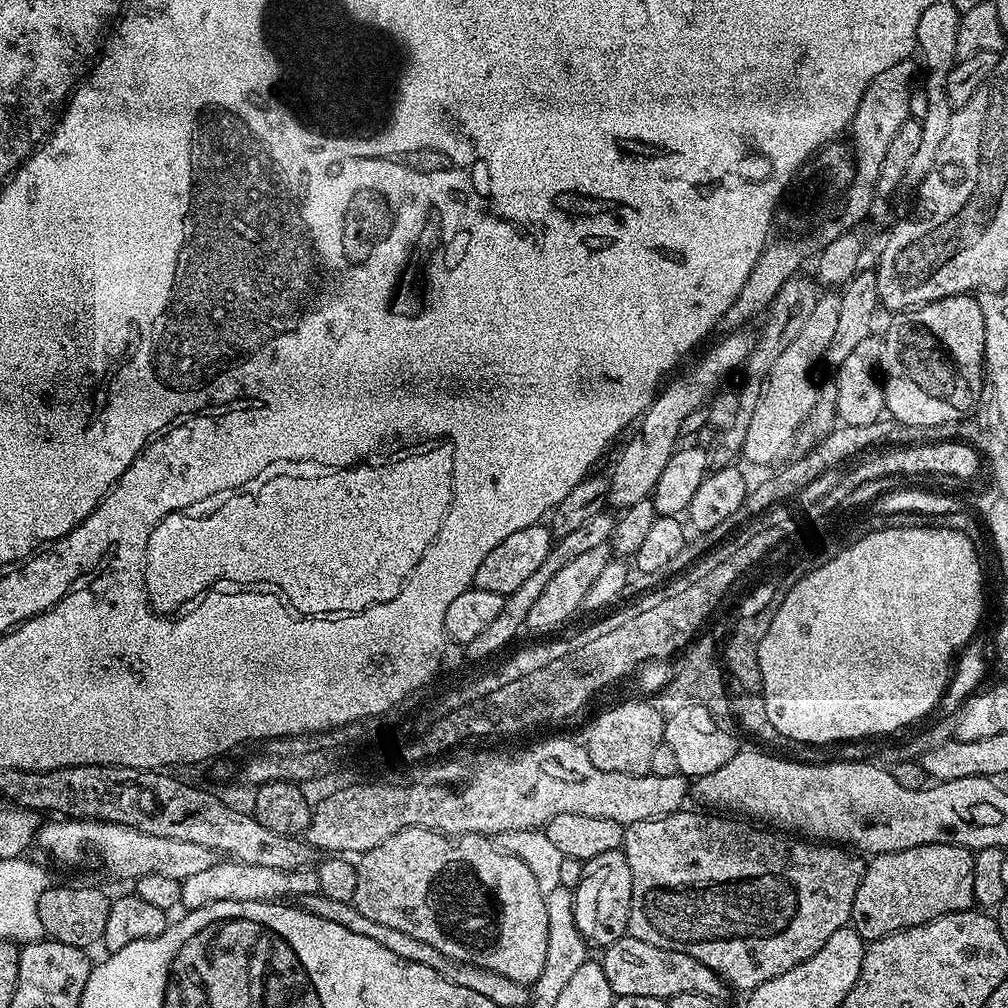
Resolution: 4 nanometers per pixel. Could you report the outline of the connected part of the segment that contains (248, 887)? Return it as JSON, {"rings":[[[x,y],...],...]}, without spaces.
{"rings":[[[224,858],[214,866],[209,866],[207,870],[202,870],[192,875],[191,878],[180,881],[180,903],[185,909],[191,910],[223,900],[280,902],[288,898],[284,896],[303,898],[306,894],[319,890],[318,874],[315,870],[287,872],[286,870],[274,870],[271,866],[240,864],[237,860]]]}

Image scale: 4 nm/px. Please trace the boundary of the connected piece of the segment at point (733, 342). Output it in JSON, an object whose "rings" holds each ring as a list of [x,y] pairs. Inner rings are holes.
{"rings":[[[728,330],[723,334],[725,336],[714,341],[680,377],[661,387],[649,404],[647,412],[640,417],[640,429],[637,430],[636,437],[621,450],[620,457],[608,476],[607,503],[613,509],[623,510],[634,506],[634,502],[642,502],[651,497],[662,469],[665,468],[666,462],[670,462],[673,452],[677,451],[682,420],[699,408],[705,407],[709,403],[707,400],[719,390],[720,383],[735,368],[736,371],[743,369],[754,346],[753,333],[748,333],[748,330]]]}

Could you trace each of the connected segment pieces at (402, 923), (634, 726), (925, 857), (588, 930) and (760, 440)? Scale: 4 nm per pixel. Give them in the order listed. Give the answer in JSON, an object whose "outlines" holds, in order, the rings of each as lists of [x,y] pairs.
{"outlines":[[[[407,828],[386,838],[386,842],[374,846],[374,850],[363,853],[356,864],[356,873],[358,874],[358,886],[354,890],[352,905],[362,910],[362,914],[366,914],[366,918],[371,918],[373,922],[382,922],[394,930],[402,930],[421,942],[430,942],[430,946],[435,946],[437,950],[442,950],[442,954],[458,962],[494,970],[494,974],[502,974],[502,978],[510,978],[519,984],[531,986],[542,974],[542,966],[546,966],[546,930],[548,929],[546,894],[538,890],[538,881],[534,879],[534,874],[530,874],[530,866],[526,866],[526,862],[514,858],[509,852],[503,852],[489,837],[446,836],[443,832],[435,832],[429,828]]],[[[651,699],[624,700],[604,708],[588,724],[588,737],[582,740],[590,754],[590,762],[603,772],[617,772],[631,776],[647,776],[650,758],[664,738],[665,713]]],[[[923,844],[922,846],[910,846],[906,850],[894,850],[893,852],[881,852],[873,855],[865,863],[862,882],[858,886],[858,894],[854,894],[854,906],[850,926],[866,942],[880,940],[883,936],[889,936],[895,932],[901,932],[907,928],[913,928],[919,924],[930,922],[934,918],[942,918],[946,914],[955,912],[967,912],[974,904],[974,852],[971,848],[963,848],[957,844]]],[[[620,848],[606,850],[606,854],[584,861],[582,878],[574,889],[572,905],[574,922],[589,945],[596,947],[597,944],[597,949],[603,950],[623,938],[628,930],[631,897],[630,866]]],[[[832,290],[825,291],[817,299],[810,318],[806,318],[806,326],[802,326],[802,330],[798,330],[790,346],[782,350],[774,370],[770,370],[770,382],[766,390],[762,390],[762,398],[758,398],[754,414],[750,414],[750,426],[746,426],[746,438],[742,449],[743,459],[748,459],[760,468],[771,469],[793,455],[792,443],[795,442],[800,427],[803,429],[807,425],[816,405],[818,380],[812,375],[815,374],[816,367],[821,367],[826,346],[830,346],[830,341],[834,338],[840,307],[842,302],[839,295]]]]}

